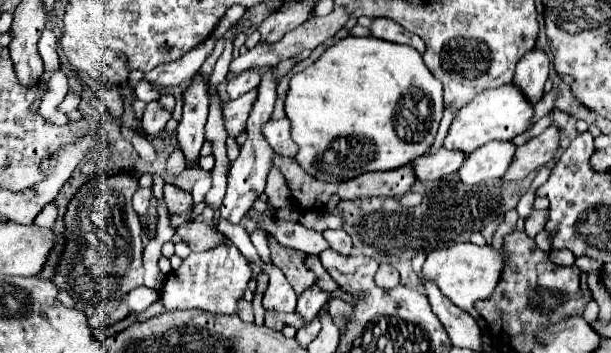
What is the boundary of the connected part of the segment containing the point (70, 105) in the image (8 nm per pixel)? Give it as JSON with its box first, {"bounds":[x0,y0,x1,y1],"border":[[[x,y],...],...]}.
{"bounds":[57,93,81,115],"border":[[[67,93],[67,97],[63,99],[63,103],[57,107],[63,115],[69,115],[71,111],[75,111],[77,107],[79,107],[79,103],[81,103],[81,95],[79,93]]]}

